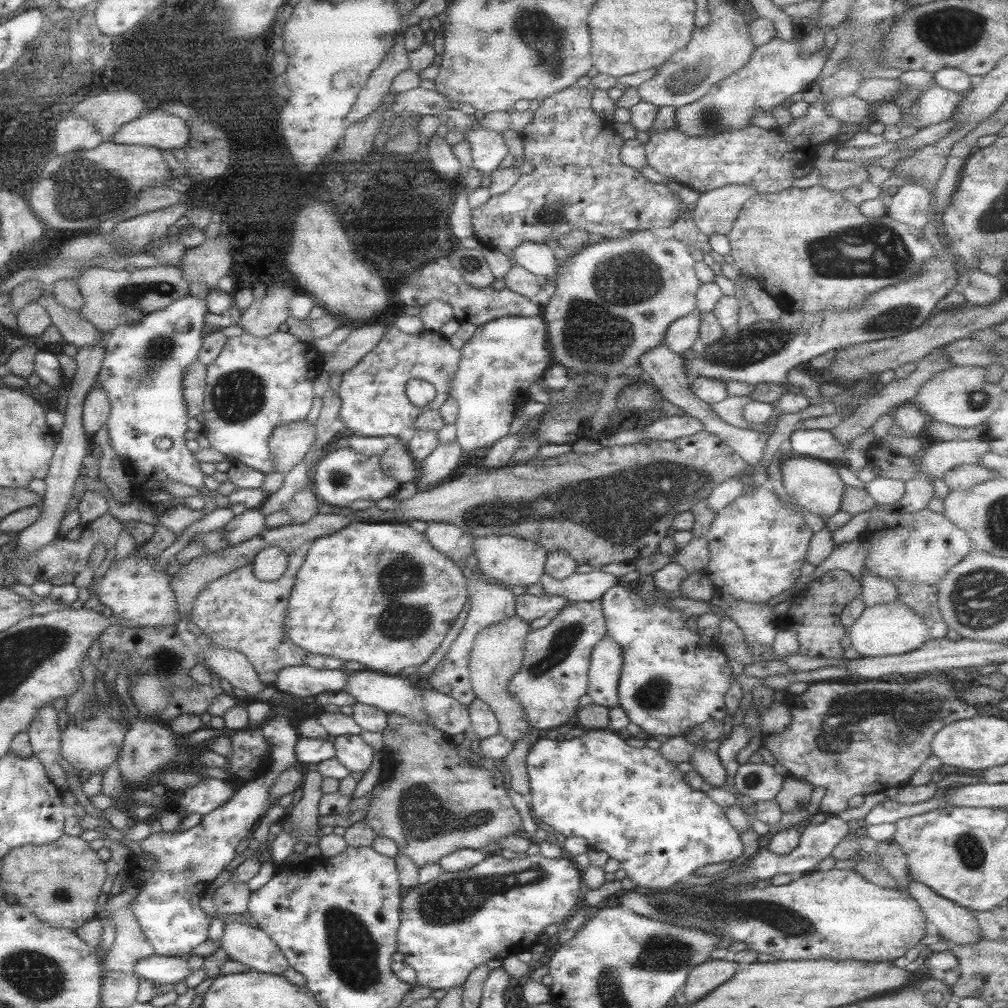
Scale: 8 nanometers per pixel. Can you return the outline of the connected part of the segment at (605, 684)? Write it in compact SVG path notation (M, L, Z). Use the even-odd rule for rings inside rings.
M607 635L601 637L591 649L585 695L592 704L606 709L618 705L617 687L622 660L619 645Z

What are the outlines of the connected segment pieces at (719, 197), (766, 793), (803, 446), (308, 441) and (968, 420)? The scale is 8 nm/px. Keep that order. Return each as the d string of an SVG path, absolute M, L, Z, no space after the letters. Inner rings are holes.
M730 184L700 193L689 211L698 230L709 235L727 235L743 203L756 193L751 185Z
M743 763L735 771L733 788L753 802L771 800L779 792L784 773L766 763Z
M795 429L787 435L790 455L809 459L838 460L849 449L848 445L841 446L835 438L825 430Z
M305 420L281 424L269 435L269 453L273 471L283 478L301 461L315 440L315 426Z
M949 366L935 373L924 382L912 400L927 419L957 426L957 428L973 428L984 425L987 418L994 414L1005 393L998 383L989 383L983 379L984 370L981 366Z

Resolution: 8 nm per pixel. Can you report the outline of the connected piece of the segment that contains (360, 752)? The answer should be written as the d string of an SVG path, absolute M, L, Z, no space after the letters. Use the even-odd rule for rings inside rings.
M339 735L332 743L335 749L334 759L349 772L364 773L369 768L373 751L359 735Z

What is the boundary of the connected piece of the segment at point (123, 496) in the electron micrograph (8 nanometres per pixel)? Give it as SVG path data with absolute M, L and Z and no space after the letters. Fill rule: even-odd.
M105 424L89 439L90 444L96 444L101 452L98 460L99 476L97 476L97 480L109 490L111 498L115 502L129 504L135 497L133 491L131 491L129 479L125 477L125 469L121 466L119 457L109 447L109 436L104 427Z

